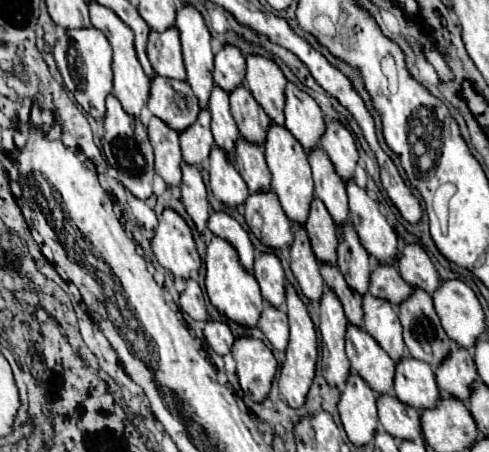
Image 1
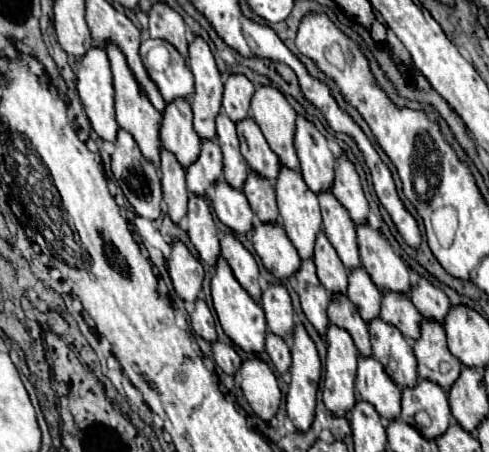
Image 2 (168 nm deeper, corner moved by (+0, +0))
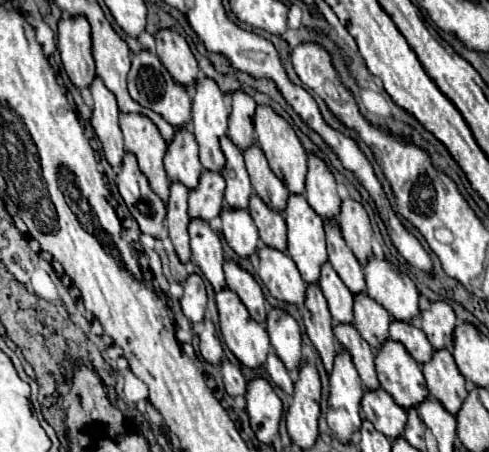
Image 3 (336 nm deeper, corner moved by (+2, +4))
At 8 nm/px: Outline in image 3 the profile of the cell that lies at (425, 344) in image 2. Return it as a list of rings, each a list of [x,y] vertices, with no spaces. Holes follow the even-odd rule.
[[[445,349],[435,351],[433,359],[423,365],[423,375],[431,397],[435,397],[435,401],[439,401],[451,415],[457,415],[469,391],[453,363],[453,355]]]

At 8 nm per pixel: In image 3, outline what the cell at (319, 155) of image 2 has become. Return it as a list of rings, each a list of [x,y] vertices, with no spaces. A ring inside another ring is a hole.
[[[309,155],[305,199],[321,219],[329,219],[331,223],[337,223],[339,209],[341,209],[341,197],[337,193],[335,177],[329,171],[329,167],[313,155]]]

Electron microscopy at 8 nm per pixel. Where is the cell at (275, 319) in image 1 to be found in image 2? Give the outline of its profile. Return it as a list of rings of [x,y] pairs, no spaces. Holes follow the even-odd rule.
[[[267,331],[265,349],[267,349],[271,361],[275,363],[275,367],[279,369],[279,373],[285,373],[291,365],[291,355],[289,355],[289,347],[287,347],[285,339],[279,339],[279,335],[271,335],[271,331]]]

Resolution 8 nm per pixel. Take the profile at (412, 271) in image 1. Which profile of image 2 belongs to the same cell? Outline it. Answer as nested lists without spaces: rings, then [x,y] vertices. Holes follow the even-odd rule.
[[[419,275],[419,281],[415,285],[411,285],[409,297],[423,317],[435,319],[435,321],[443,321],[443,317],[447,315],[447,311],[451,307],[449,297],[423,275]]]

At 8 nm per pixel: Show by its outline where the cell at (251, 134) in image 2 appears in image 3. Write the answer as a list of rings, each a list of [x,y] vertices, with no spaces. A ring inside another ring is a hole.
[[[255,145],[255,147],[249,147],[243,155],[245,155],[245,165],[247,165],[255,193],[265,203],[269,203],[269,207],[273,207],[273,211],[283,213],[285,199],[289,199],[289,191],[269,169],[269,163],[267,163],[263,151]]]

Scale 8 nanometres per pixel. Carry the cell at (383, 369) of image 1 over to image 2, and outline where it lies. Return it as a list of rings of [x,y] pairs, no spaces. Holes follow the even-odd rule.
[[[359,355],[357,359],[357,397],[369,401],[385,421],[393,421],[401,413],[401,389],[383,371],[383,365],[373,355]]]

